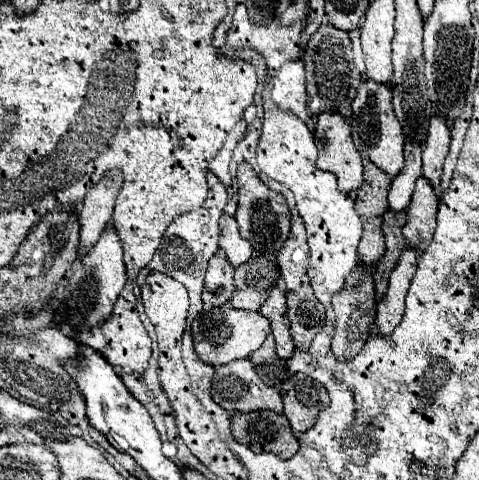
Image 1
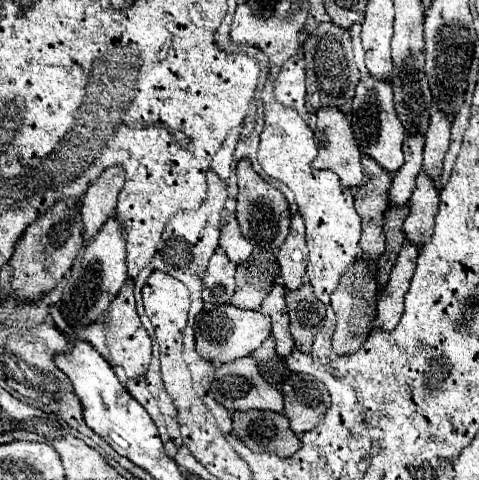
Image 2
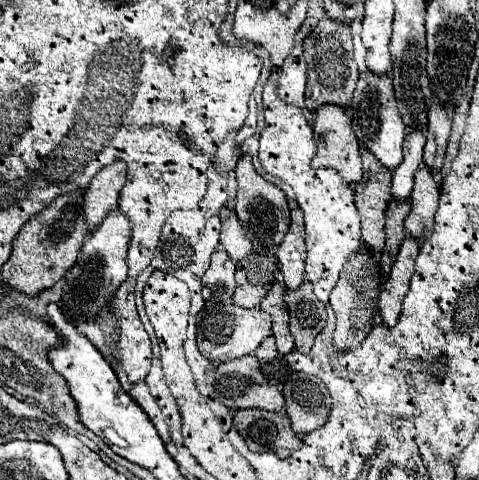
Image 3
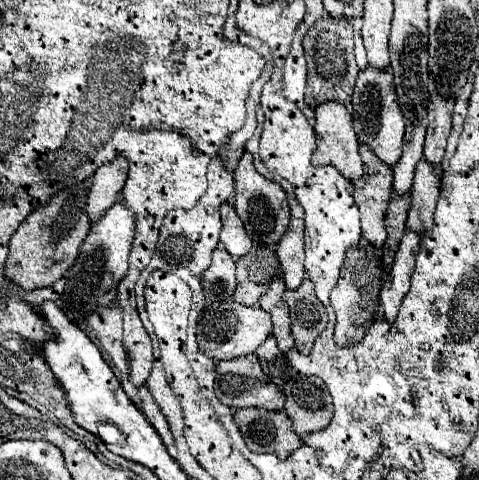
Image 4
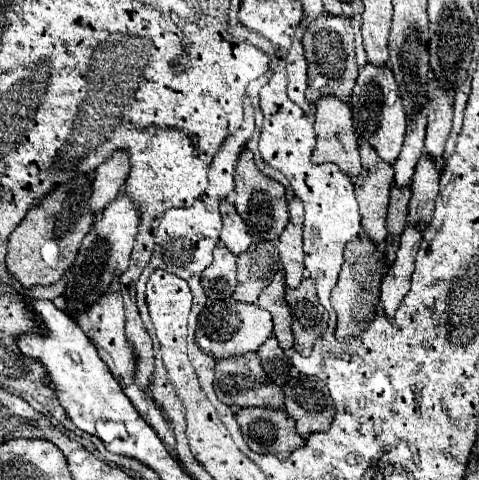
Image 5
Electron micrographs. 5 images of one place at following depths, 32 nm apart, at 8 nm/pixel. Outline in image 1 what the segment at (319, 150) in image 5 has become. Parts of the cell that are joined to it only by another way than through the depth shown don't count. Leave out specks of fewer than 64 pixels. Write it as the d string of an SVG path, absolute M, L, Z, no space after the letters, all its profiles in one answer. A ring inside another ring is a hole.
M320 112L318 122L316 122L314 140L318 146L316 168L330 170L332 174L336 174L338 176L338 188L344 194L350 194L352 190L360 188L360 184L362 184L362 158L360 158L360 154L352 142L352 130L350 130L350 124L346 122L346 118L340 116L338 112Z

